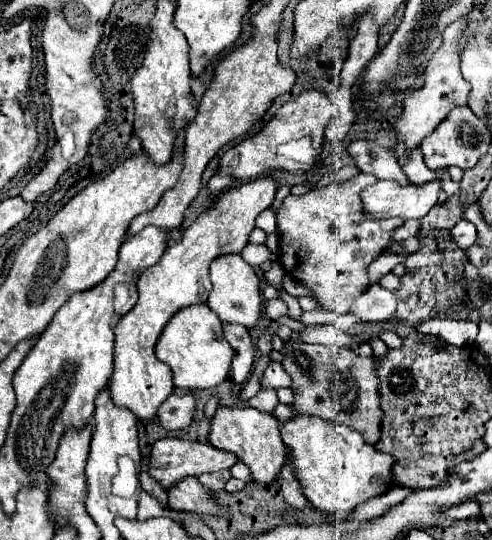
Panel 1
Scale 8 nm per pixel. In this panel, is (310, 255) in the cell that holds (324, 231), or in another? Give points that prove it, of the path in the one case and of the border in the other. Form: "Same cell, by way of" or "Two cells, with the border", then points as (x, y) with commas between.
Same cell, by way of (312, 256)

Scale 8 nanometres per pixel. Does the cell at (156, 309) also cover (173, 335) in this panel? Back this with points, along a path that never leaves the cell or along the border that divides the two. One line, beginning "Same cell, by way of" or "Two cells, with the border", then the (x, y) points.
Two cells, with the border (175, 387), (172, 367), (157, 359), (155, 345), (157, 345), (157, 341), (161, 338), (165, 327), (179, 311), (185, 310), (191, 305), (207, 304)

